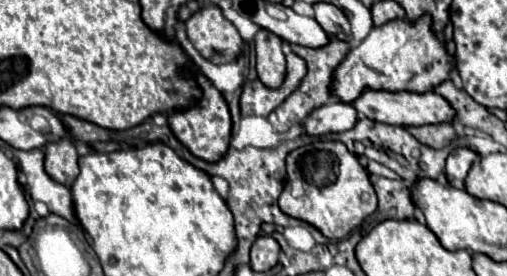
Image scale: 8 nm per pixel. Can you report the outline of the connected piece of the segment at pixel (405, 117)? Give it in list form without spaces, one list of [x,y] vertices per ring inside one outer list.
[[[365,90],[361,98],[353,102],[353,106],[365,114],[367,118],[373,118],[375,122],[385,122],[391,126],[425,126],[425,124],[455,124],[453,122],[453,110],[449,110],[449,102],[441,98],[437,92],[427,94],[413,94],[413,92],[373,92]]]

